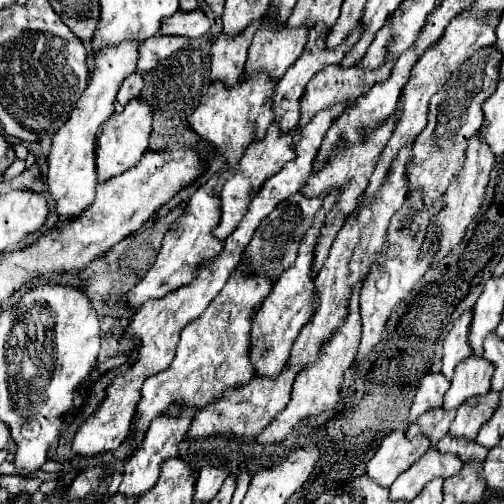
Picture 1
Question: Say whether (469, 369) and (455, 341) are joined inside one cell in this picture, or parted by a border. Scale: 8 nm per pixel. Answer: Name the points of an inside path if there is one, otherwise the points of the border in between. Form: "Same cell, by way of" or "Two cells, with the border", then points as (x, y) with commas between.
Two cells, with the border (450, 381), (452, 381), (455, 369), (459, 367), (460, 362), (467, 360), (470, 356), (473, 355)

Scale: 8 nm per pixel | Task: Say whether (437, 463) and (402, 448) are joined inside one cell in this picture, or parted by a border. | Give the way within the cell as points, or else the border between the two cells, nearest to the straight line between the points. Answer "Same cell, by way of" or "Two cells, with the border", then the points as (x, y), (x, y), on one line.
Two cells, with the border (389, 489), (402, 472), (408, 471), (408, 468), (411, 468), (431, 449)

